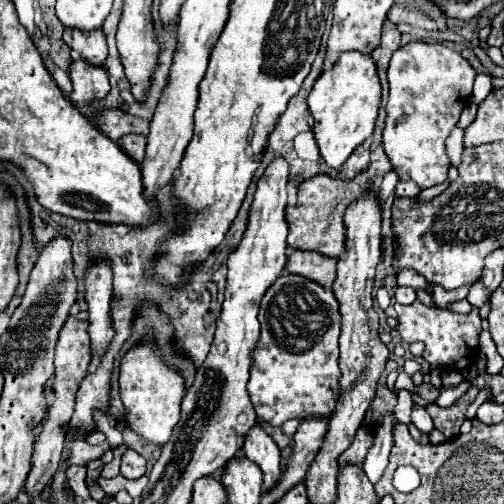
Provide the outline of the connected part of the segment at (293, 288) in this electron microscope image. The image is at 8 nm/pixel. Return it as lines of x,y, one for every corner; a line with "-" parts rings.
285,273
263,295
259,307
259,323
261,323
261,337
251,353
253,365
247,383
247,391
257,417
273,427
281,427
289,419
305,419
311,415
329,417
335,409
335,399
339,393
339,377
341,377
339,371
341,315
333,291
327,291
321,285
311,283
305,277

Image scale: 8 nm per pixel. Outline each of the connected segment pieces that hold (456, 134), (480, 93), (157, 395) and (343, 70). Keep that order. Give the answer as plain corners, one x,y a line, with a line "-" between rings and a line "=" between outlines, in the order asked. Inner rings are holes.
463,129
451,131
451,137
447,137
447,155
455,167
461,163
461,153
463,153
=
477,75
475,85
473,85
473,93
471,93
469,101
475,103
475,105
479,105
479,103
481,103
481,101
491,93
491,91
493,91
491,77
489,77
489,75
=
143,341
125,355
119,375
119,391
127,409
129,427
147,443
159,447
167,443
175,423
179,421
179,403
185,395
185,381
179,371
161,361
153,341
=
349,51
339,57
339,63
331,69
327,69
313,85
307,103
309,111
315,117
313,123
313,135
319,147
321,159
333,167
339,169
355,147
359,147
375,127
377,111
381,101
381,83
375,71
375,63
371,55
363,55
359,51

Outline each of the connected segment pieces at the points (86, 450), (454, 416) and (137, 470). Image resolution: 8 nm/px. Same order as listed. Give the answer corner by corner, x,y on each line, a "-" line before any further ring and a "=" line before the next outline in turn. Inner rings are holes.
75,441
71,447
71,465
85,465
91,459
99,459
107,450
113,450
107,441
101,445
89,445
87,441
=
469,387
467,393
447,409
443,409
439,405
427,405
429,415
435,417
435,429
439,429
447,439
455,439
459,435
463,415
465,415
467,407
473,403
473,399
477,397
477,393
479,393
477,387
=
127,449
121,457
121,475
125,479
139,479
145,475
145,459
133,451
133,449

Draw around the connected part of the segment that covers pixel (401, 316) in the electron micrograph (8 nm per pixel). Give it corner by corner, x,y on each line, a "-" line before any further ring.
415,301
413,305
399,305
395,303
397,311
397,331
403,341
423,341
425,351
423,359
427,359
431,365
439,367
449,367
453,371
463,371
467,369
477,353
479,353
479,333
481,333
481,319
479,319
479,309
473,307
469,315
461,313
451,313
447,309
437,309
437,307
427,307
421,301

